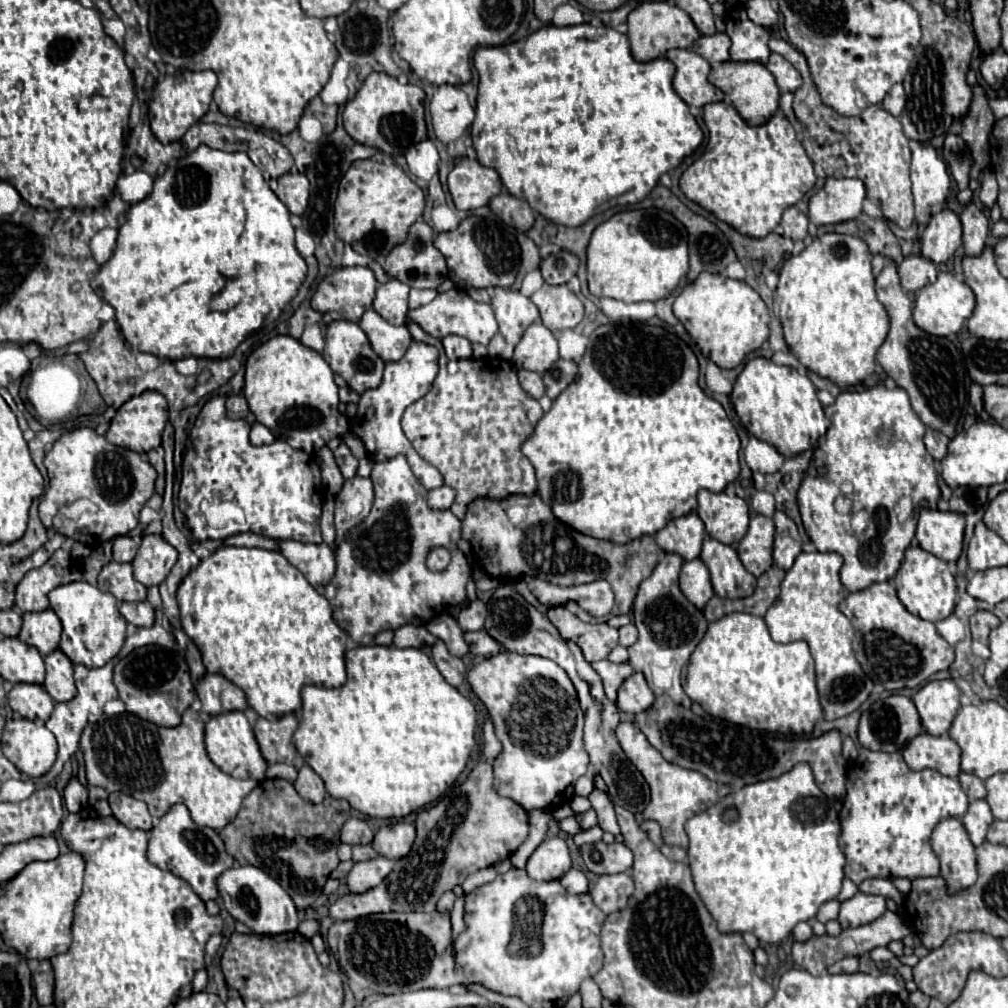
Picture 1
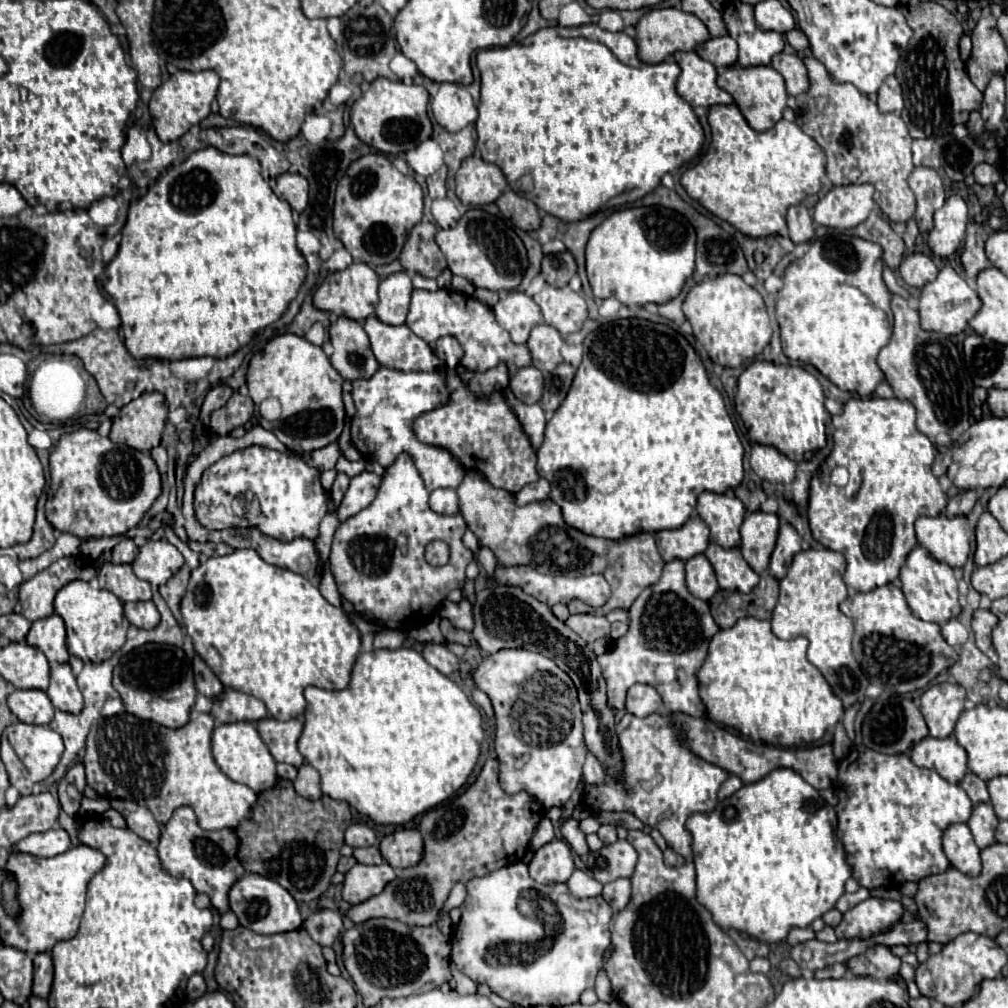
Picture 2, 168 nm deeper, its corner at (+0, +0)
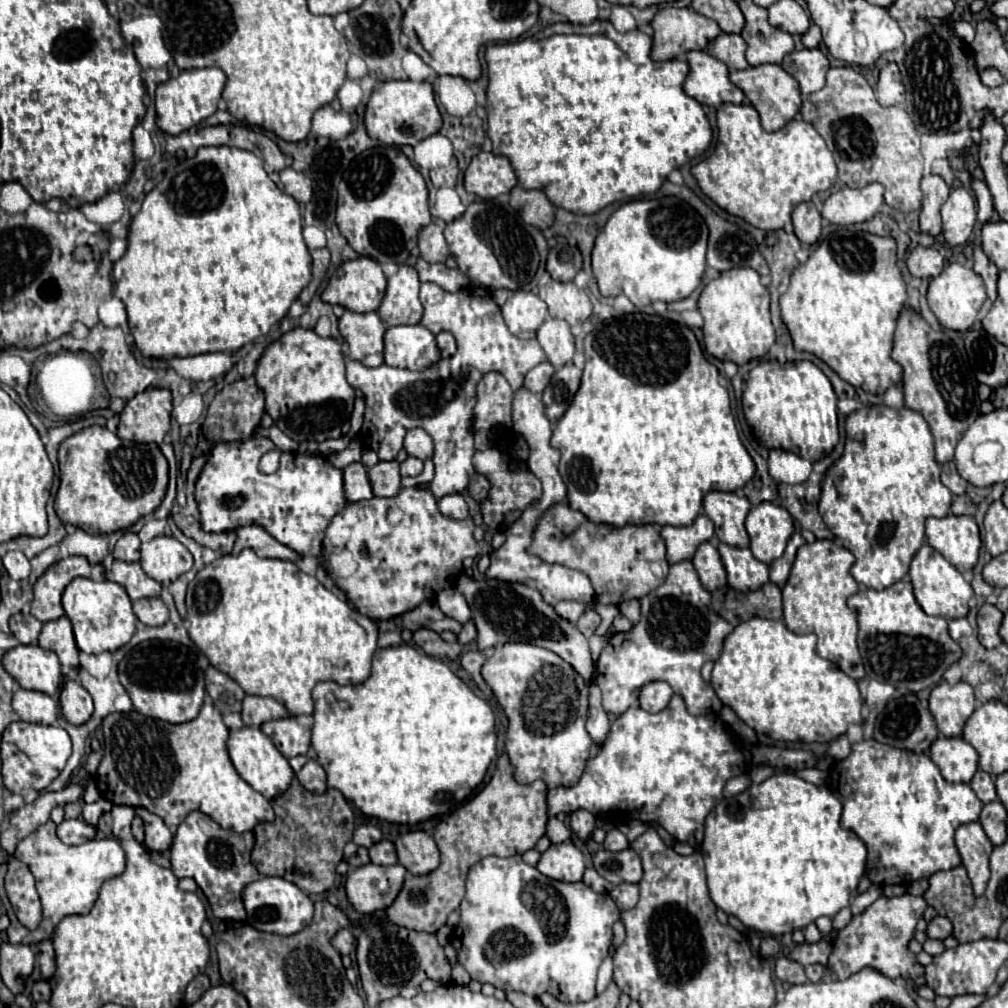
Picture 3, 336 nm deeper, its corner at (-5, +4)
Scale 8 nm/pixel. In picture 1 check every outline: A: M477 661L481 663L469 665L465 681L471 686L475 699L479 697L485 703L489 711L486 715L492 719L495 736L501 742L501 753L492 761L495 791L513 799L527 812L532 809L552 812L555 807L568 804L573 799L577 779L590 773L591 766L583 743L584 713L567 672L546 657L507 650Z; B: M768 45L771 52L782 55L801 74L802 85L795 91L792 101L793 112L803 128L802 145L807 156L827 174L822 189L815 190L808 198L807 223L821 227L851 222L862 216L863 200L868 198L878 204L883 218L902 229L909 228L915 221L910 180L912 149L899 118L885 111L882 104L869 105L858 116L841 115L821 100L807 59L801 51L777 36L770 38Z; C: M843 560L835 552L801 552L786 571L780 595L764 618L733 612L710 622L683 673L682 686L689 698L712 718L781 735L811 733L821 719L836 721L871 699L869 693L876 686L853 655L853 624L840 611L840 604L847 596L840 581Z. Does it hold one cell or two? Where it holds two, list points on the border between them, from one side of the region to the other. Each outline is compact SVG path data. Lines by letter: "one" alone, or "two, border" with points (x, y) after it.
A: one
B: two, border (827, 178), (856, 177), (864, 185), (866, 197)
C: two, border (764, 618), (768, 632), (775, 641), (786, 643), (803, 640), (808, 645), (823, 718)

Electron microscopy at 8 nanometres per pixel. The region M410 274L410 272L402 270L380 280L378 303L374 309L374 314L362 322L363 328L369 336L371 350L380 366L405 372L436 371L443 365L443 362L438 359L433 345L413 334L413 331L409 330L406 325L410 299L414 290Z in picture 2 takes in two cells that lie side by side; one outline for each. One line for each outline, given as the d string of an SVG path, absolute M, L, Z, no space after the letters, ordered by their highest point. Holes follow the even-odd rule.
M410 272L392 273L380 280L374 315L387 325L404 325L414 288Z
M374 314L367 317L362 324L363 328L365 328L365 333L369 336L371 350L380 366L409 372L436 371L443 365L442 360L438 359L433 345L413 334L413 331L409 330L406 324L398 326L387 325Z

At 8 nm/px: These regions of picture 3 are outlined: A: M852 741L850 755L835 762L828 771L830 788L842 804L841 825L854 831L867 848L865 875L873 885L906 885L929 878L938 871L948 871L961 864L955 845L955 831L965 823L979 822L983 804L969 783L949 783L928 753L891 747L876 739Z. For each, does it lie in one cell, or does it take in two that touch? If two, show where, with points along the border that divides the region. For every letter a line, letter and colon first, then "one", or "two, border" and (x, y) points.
A: one

